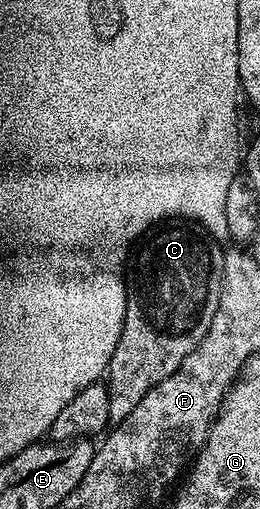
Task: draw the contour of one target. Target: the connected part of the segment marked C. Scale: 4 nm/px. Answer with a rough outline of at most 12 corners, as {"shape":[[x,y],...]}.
{"shape":[[169,219],[130,257],[109,422],[182,367],[218,311],[221,242]]}

